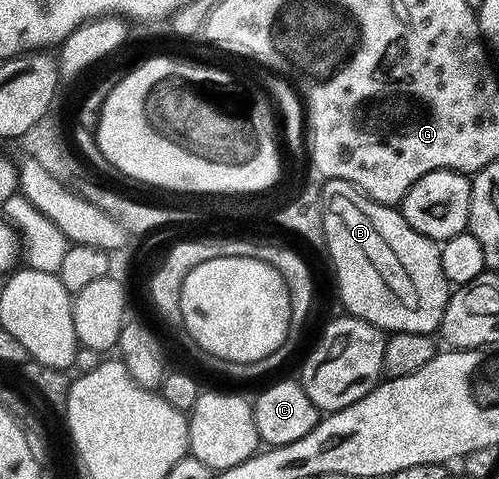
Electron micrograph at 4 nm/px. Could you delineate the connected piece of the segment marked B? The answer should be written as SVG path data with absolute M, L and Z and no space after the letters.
M325 180L319 188L321 198L321 221L325 227L325 248L329 256L333 259L333 272L337 275L337 292L341 295L341 304L346 313L357 317L358 320L366 320L368 324L374 324L377 328L384 330L386 333L395 332L428 332L436 333L441 327L441 319L445 313L445 307L451 295L451 285L443 274L441 265L441 250L434 241L428 240L419 230L412 228L403 218L403 214L396 207L388 204L377 204L370 200L364 192L360 192L355 185L349 184L345 180Z

